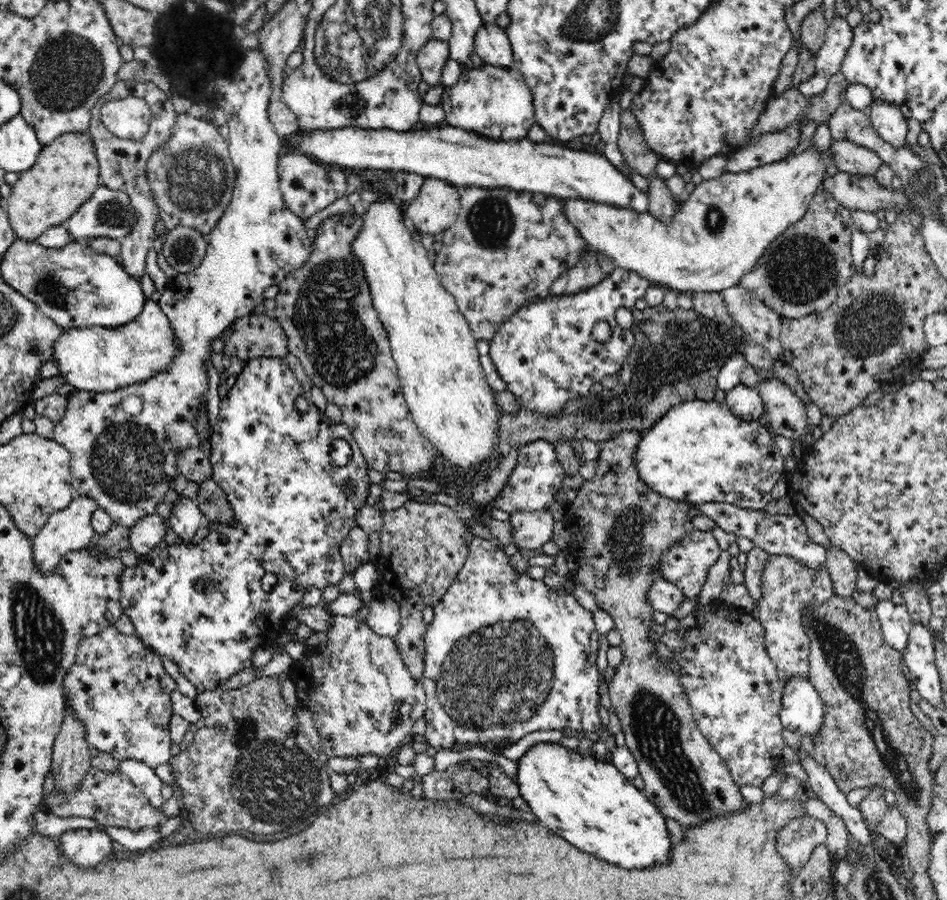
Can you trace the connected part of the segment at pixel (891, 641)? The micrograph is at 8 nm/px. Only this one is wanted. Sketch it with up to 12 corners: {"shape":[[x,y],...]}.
{"shape":[[878,600],[885,641],[904,650],[913,622],[906,605]]}

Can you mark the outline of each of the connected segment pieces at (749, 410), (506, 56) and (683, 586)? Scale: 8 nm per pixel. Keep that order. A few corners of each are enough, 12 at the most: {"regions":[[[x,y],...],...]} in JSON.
{"regions":[[[743,383],[726,392],[740,419],[758,421],[765,406],[756,388]],[[483,24],[474,36],[484,63],[513,67],[505,29]],[[694,530],[660,558],[660,578],[698,600],[721,552]]]}

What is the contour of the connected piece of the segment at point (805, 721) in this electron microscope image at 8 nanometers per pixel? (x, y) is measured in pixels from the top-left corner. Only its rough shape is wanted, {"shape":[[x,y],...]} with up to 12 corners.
{"shape":[[808,677],[787,680],[784,728],[820,734],[825,706]]}

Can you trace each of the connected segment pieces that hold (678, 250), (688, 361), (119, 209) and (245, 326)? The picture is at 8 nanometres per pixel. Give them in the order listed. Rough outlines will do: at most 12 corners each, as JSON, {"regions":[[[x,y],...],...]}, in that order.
{"regions":[[[831,152],[724,173],[672,220],[560,199],[594,252],[666,290],[738,285]],[[694,309],[631,311],[618,385],[571,401],[575,440],[714,401],[741,352]],[[100,184],[66,221],[72,240],[120,240],[138,222],[128,193]],[[250,314],[221,336],[222,358],[289,354],[276,320]]]}

